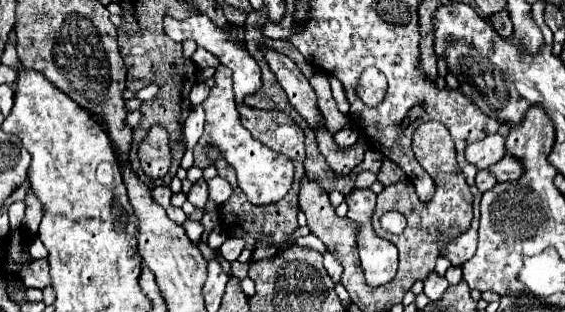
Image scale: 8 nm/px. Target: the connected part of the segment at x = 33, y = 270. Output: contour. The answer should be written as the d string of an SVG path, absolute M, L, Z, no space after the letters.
M34 259L28 265L22 267L20 279L26 283L26 287L38 287L44 289L50 285L50 275L48 275L48 261L46 259Z

